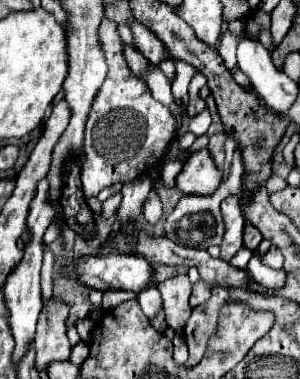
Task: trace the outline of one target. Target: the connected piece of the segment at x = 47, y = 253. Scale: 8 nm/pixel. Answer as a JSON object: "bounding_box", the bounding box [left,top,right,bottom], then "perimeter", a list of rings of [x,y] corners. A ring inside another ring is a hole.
{"bounding_box":[41,248,54,303],"perimeter":[[[50,248],[44,250],[42,268],[41,268],[41,288],[42,301],[46,303],[52,297],[53,293],[53,266],[54,255]]]}

